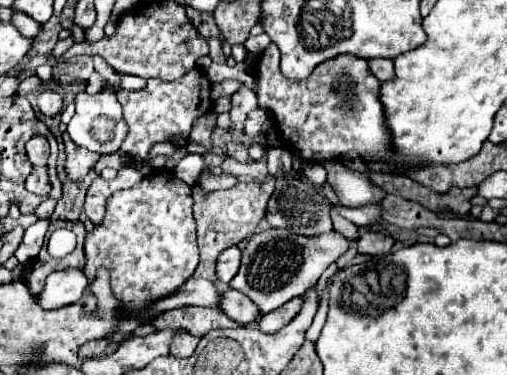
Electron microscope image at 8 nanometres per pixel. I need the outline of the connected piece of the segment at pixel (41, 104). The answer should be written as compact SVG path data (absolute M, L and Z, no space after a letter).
M45 89L37 95L37 107L43 115L55 117L63 109L63 97L51 89Z

